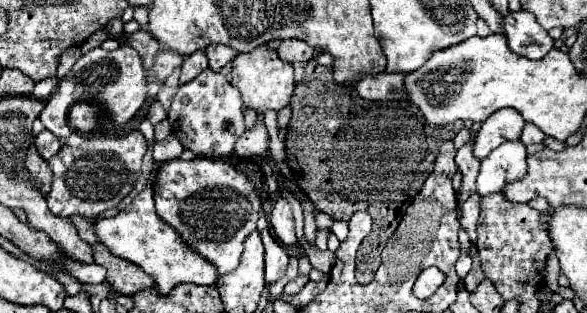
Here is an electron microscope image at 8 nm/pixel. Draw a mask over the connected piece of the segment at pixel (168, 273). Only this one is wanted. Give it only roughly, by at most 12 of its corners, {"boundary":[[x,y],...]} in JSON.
{"boundary":[[152,187],[132,209],[96,219],[112,255],[156,277],[158,293],[216,283],[154,211]]}

